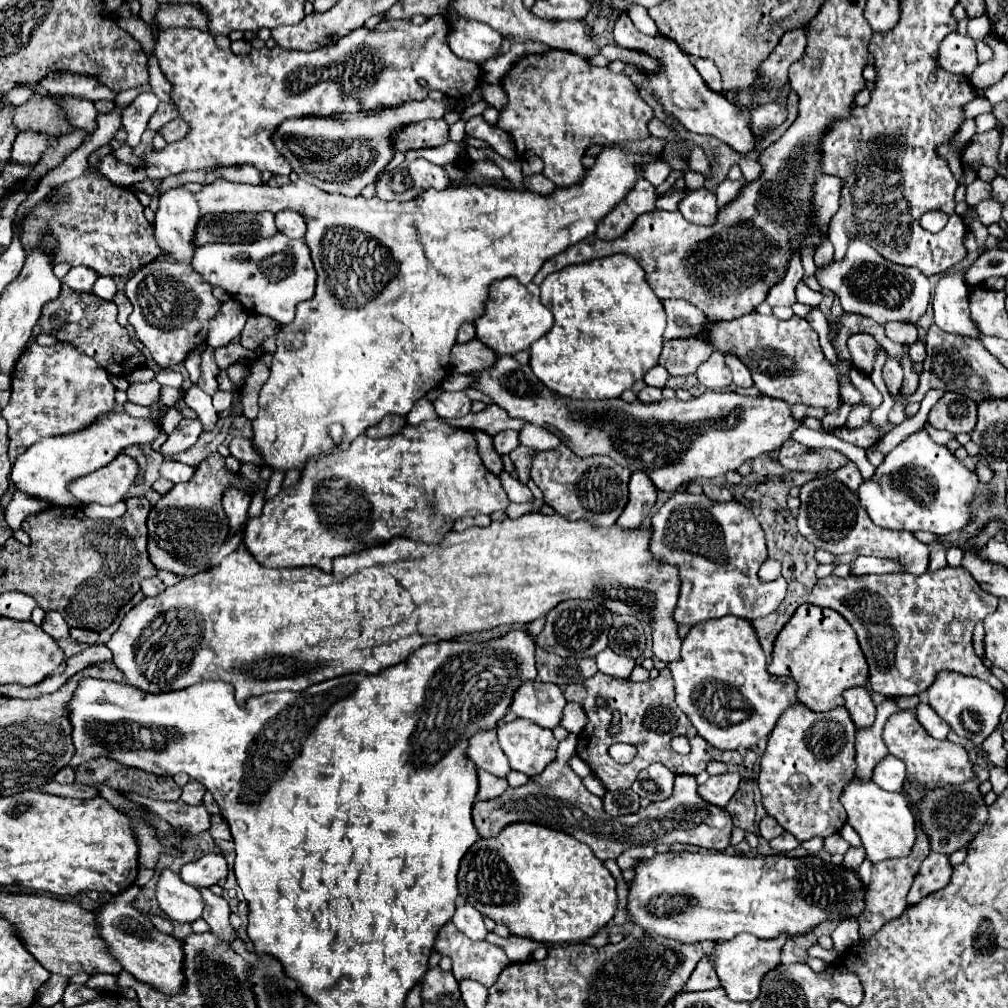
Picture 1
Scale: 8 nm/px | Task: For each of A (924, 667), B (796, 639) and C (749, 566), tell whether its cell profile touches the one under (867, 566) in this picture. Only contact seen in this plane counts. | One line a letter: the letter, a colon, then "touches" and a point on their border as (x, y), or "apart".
A: touches (878, 573)
B: apart
C: apart

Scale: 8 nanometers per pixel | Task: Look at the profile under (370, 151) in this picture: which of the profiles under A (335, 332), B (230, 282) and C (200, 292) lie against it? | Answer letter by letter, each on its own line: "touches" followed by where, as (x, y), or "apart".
A: touches (327, 191)
B: apart
C: apart

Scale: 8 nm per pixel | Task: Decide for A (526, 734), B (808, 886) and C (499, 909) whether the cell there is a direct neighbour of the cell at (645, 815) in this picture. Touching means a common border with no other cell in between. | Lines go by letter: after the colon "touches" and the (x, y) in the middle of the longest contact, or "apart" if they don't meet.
A: touches (548, 764)
B: touches (713, 850)
C: touches (551, 828)

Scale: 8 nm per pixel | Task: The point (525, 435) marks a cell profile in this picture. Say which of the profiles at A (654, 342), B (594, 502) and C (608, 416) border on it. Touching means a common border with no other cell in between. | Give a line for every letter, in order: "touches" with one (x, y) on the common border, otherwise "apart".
A: apart
B: touches (548, 449)
C: touches (546, 429)

